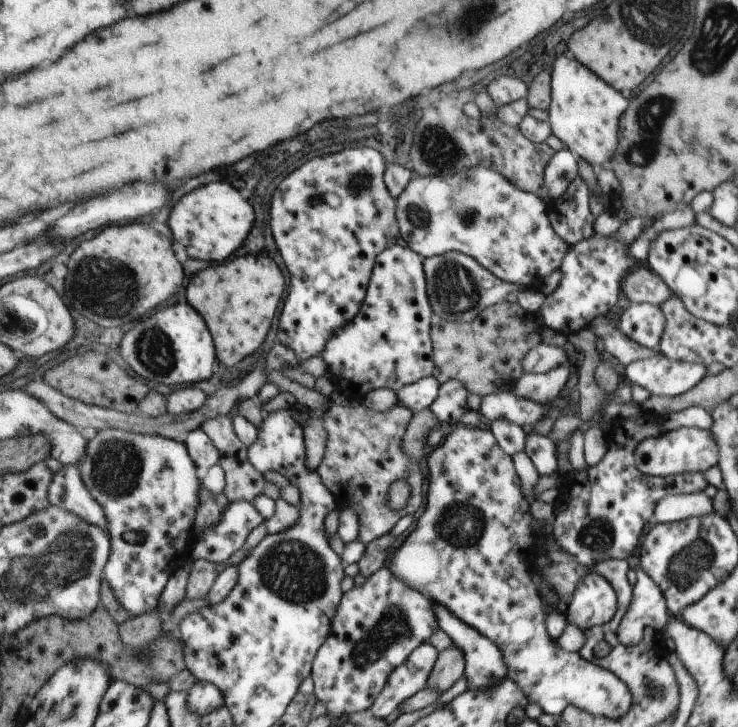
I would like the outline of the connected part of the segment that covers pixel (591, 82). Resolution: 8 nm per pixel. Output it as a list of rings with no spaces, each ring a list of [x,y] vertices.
[[[559,55],[552,64],[552,105],[547,123],[569,152],[593,167],[604,167],[616,152],[618,120],[627,100],[577,59]]]

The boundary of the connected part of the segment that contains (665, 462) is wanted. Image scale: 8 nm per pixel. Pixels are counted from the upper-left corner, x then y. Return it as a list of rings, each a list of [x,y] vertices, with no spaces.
[[[679,427],[663,432],[657,438],[646,438],[638,442],[635,452],[637,470],[652,477],[704,473],[716,464],[718,456],[719,448],[711,431],[697,427]]]

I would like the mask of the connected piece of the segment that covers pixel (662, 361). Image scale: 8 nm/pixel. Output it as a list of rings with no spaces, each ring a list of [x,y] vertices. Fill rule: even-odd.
[[[664,355],[630,362],[623,379],[655,396],[675,396],[691,389],[707,376],[707,365],[669,360]]]

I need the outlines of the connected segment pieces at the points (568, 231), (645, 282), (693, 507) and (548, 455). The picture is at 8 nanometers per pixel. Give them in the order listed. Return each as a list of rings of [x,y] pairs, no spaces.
[[[575,176],[560,197],[547,202],[551,226],[569,247],[593,234],[595,217],[589,211],[587,200],[587,184]]]
[[[644,263],[629,270],[621,282],[621,292],[631,303],[660,306],[673,295],[667,285]]]
[[[701,492],[683,493],[661,498],[653,510],[653,520],[661,524],[711,513],[711,498]]]
[[[537,433],[526,435],[523,451],[533,463],[538,476],[551,476],[556,473],[555,447],[556,442],[547,436]]]

